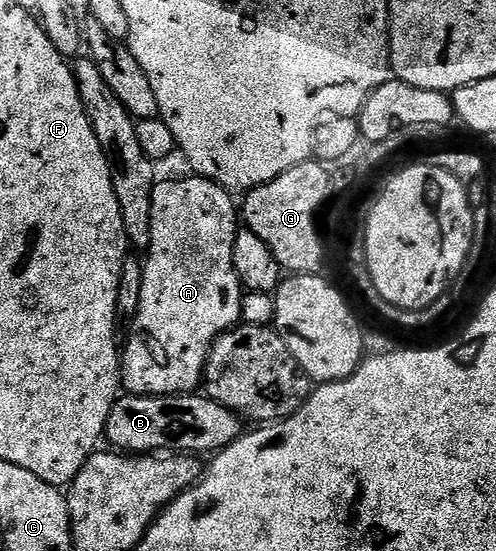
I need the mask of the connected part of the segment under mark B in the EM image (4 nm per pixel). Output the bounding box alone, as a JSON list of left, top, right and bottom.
[105,392,244,456]

